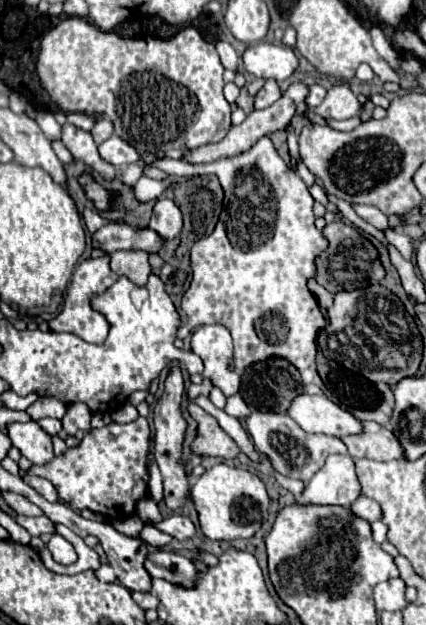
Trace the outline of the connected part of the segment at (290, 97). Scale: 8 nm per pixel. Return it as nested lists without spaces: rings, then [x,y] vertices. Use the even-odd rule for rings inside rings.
[[[294,80],[288,90],[282,94],[280,100],[276,100],[270,108],[264,108],[264,110],[254,110],[246,116],[246,120],[238,126],[232,126],[230,132],[226,134],[224,140],[220,142],[214,142],[214,144],[204,144],[204,146],[198,146],[198,148],[192,148],[192,150],[184,150],[182,154],[182,160],[184,162],[190,162],[190,164],[204,164],[204,162],[214,162],[218,158],[226,158],[226,156],[236,156],[236,154],[242,154],[244,150],[248,150],[248,146],[252,146],[252,142],[256,142],[256,138],[262,138],[262,136],[268,136],[276,130],[284,130],[288,120],[296,114],[296,106],[302,104],[308,96],[308,84],[300,82],[300,80]]]

